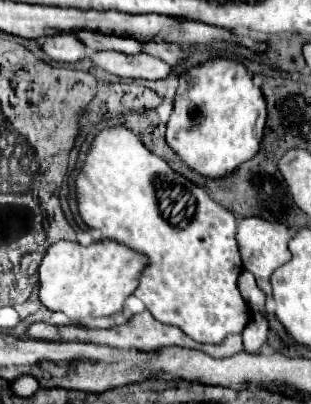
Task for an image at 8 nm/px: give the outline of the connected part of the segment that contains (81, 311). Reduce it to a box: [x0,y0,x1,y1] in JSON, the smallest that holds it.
[39,240,147,322]

